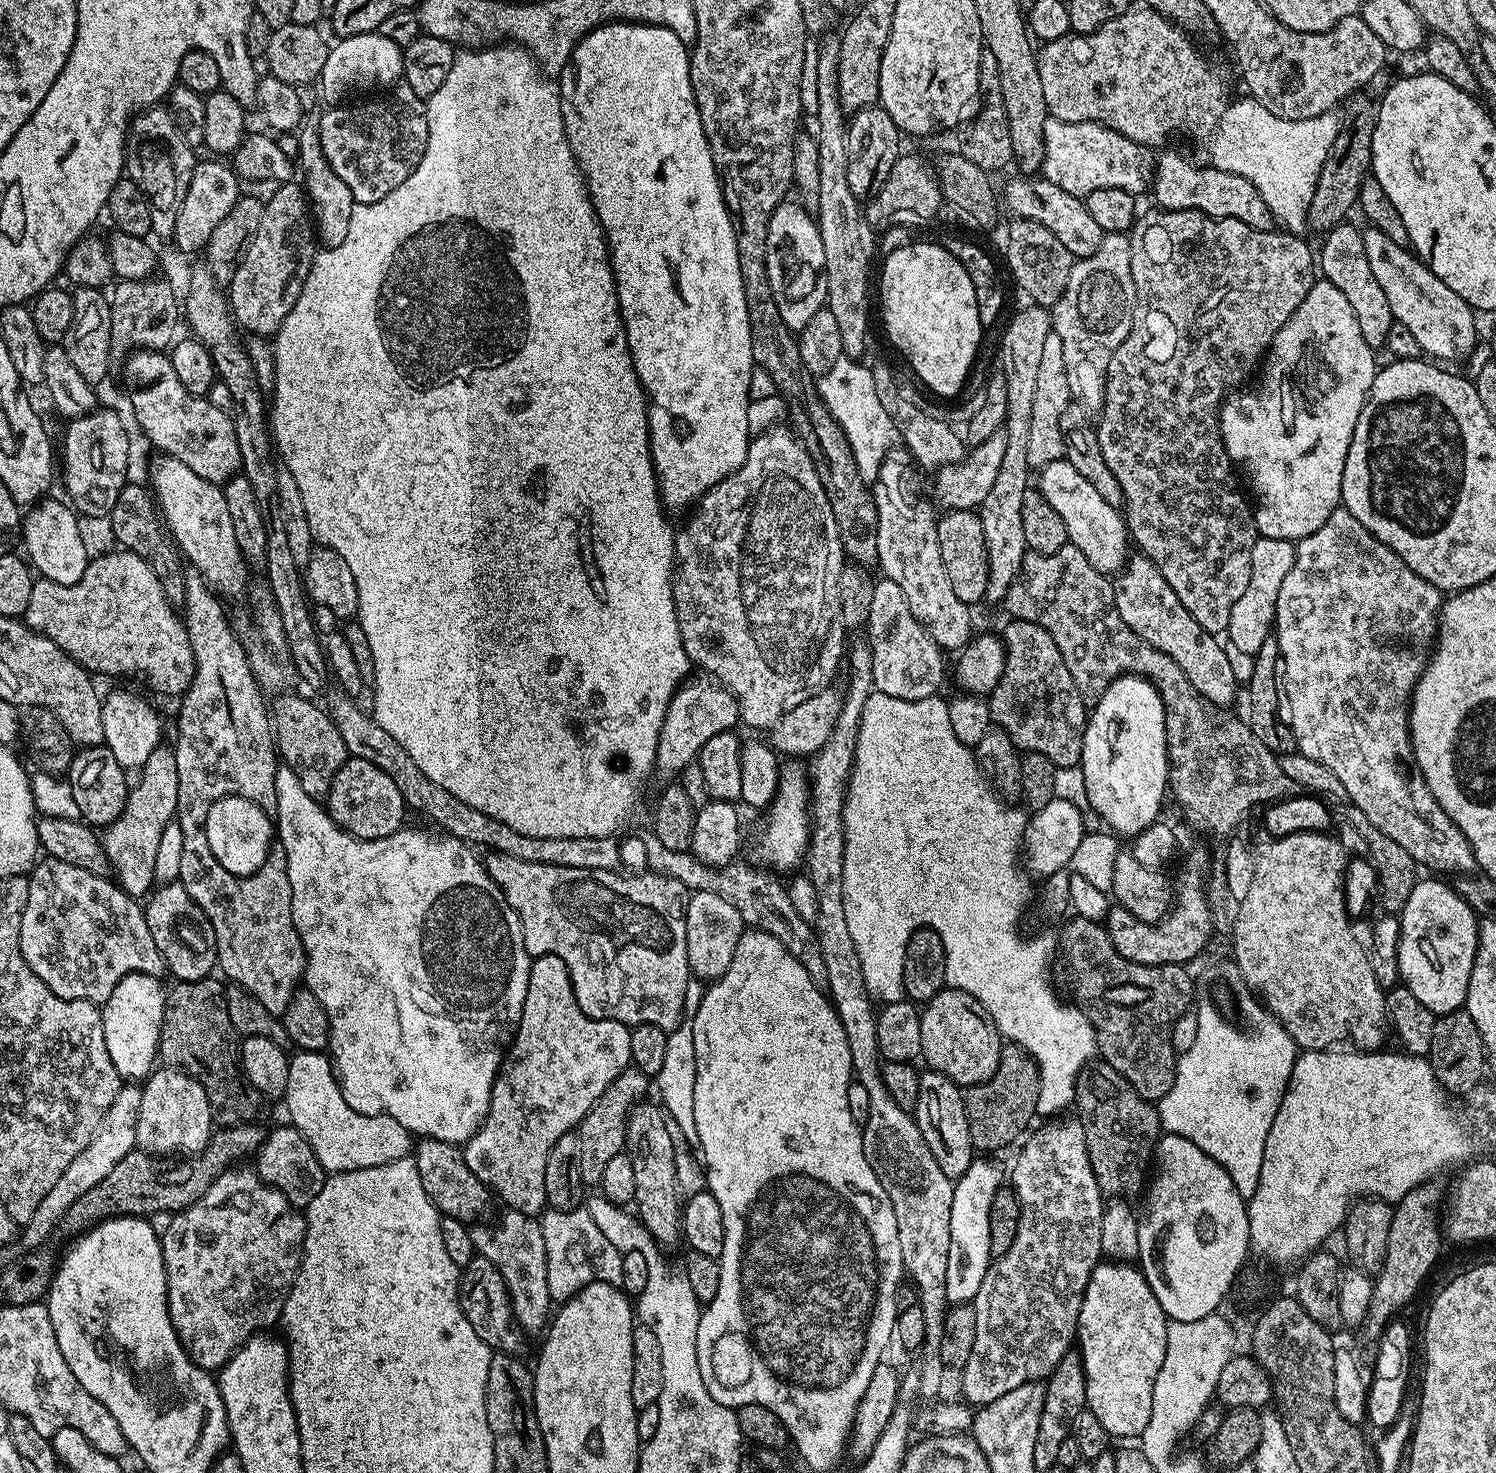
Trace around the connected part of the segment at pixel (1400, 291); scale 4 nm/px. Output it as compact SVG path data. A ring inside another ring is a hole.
M1368 226L1363 229L1363 233L1366 259L1370 261L1370 271L1373 272L1374 278L1378 278L1378 286L1382 286L1382 291L1390 302L1393 321L1399 327L1401 324L1412 335L1413 342L1425 352L1421 352L1425 357L1436 362L1467 361L1472 349L1478 343L1478 337L1476 337L1478 316L1474 309L1465 300L1458 298L1458 294L1454 294L1454 290L1450 290L1450 286L1446 286L1446 282L1439 280L1419 256L1413 254L1408 248L1390 242L1390 238L1386 238L1386 234L1382 234L1382 230Z

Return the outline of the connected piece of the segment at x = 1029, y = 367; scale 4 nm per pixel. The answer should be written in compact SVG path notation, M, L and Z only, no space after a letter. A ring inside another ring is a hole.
M1027 306L1008 324L1004 332L1004 360L1002 371L1006 378L1006 418L1003 431L1006 434L1006 450L1002 457L1002 467L994 478L994 486L990 494L981 502L978 515L982 522L982 534L986 535L987 544L987 586L985 601L1001 603L1009 592L1010 586L1016 580L1021 570L1021 564L1028 553L1025 534L1022 531L1022 498L1030 490L1028 475L1030 469L1026 458L1026 445L1030 439L1030 413L1034 410L1034 382L1038 382L1038 362L1042 359L1042 345L1046 342L1046 334L1052 331L1052 317L1049 309L1044 306Z

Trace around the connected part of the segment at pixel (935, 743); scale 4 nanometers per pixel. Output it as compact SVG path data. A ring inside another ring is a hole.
M874 690L874 691L873 691L873 692L871 692L871 693L870 693L870 695L868 695L868 697L867 697L867 698L866 698L866 706L862 706L862 718L861 718L861 719L860 719L860 725L859 725L859 726L858 726L858 738L857 738L857 739L856 739L856 749L855 749L855 750L854 750L854 762L853 762L853 763L852 763L852 773L850 773L850 775L849 775L849 776L848 776L848 793L846 793L846 795L845 795L845 796L844 796L844 861L843 861L843 862L842 862L842 902L843 902L843 903L844 903L844 905L845 905L845 906L846 906L846 926L847 926L847 927L848 927L848 928L849 928L849 930L850 930L850 935L851 935L851 938L852 938L852 940L853 940L853 941L854 941L854 950L855 950L855 951L856 951L856 953L857 953L857 954L858 954L858 962L862 962L862 978L863 978L863 979L864 979L864 985L865 985L865 986L866 986L866 990L867 990L867 991L868 991L868 994L869 994L869 996L871 996L871 997L872 997L872 999L873 999L873 1001L876 1001L876 1002L879 1002L879 1003L880 1003L880 1004L881 1004L881 1005L885 1005L885 1004L893 1004L893 1003L894 1003L894 1002L898 1002L898 1001L899 1001L899 1000L902 1000L902 999L905 999L905 994L904 994L904 963L905 963L905 962L906 962L906 946L907 946L907 945L908 945L908 943L909 943L909 942L910 942L910 938L911 938L911 937L912 937L912 936L913 936L913 934L914 934L914 933L915 933L915 932L917 932L917 930L918 930L918 929L920 929L920 928L932 928L932 929L934 929L934 931L936 931L936 933L938 933L938 935L940 935L940 937L941 937L941 938L942 938L942 942L943 942L943 943L944 943L944 953L945 953L945 954L946 954L946 978L945 978L945 979L944 979L944 983L945 983L945 985L947 985L947 987L950 987L950 988L957 988L957 989L958 989L958 990L962 990L962 991L963 991L963 992L965 992L965 993L966 993L966 994L970 994L970 995L971 995L971 996L973 996L973 997L974 997L974 998L978 998L978 1002L982 1002L982 1006L983 1006L983 1007L984 1007L984 1009L985 1009L985 1010L986 1010L986 1014L990 1014L990 1018L991 1018L991 1019L992 1019L992 1021L993 1021L993 1022L994 1022L994 1026L995 1026L995 1027L996 1027L996 1029L997 1029L997 1030L999 1030L999 1032L1000 1032L1000 1035L1001 1035L1001 1037L1003 1037L1003 1039L1004 1039L1004 1040L1005 1040L1005 1041L1008 1041L1008 1042L1011 1042L1011 1043L1013 1043L1013 1044L1018 1044L1018 1045L1020 1045L1020 1047L1021 1047L1021 1048L1024 1048L1024 1049L1026 1049L1026 1051L1027 1051L1027 1052L1029 1052L1029 1054L1030 1054L1030 1055L1031 1055L1031 1056L1033 1056L1033 1058L1034 1058L1034 1059L1035 1059L1035 1060L1036 1060L1036 1065L1038 1065L1038 1067L1039 1067L1039 1068L1040 1068L1040 1093L1039 1093L1039 1094L1038 1094L1038 1106L1037 1106L1037 1107L1036 1107L1036 1110L1037 1110L1037 1113L1039 1113L1039 1115L1040 1115L1040 1116L1041 1116L1041 1117L1042 1117L1042 1116L1043 1116L1043 1115L1044 1115L1044 1116L1048 1116L1048 1117L1044 1117L1044 1118L1050 1118L1050 1117L1053 1117L1053 1116L1050 1116L1050 1115L1052 1115L1052 1114L1053 1114L1053 1113L1054 1113L1054 1112L1058 1112L1058 1111L1060 1111L1060 1110L1061 1110L1061 1109L1062 1109L1062 1108L1064 1108L1064 1107L1066 1107L1066 1106L1067 1106L1067 1104L1068 1104L1068 1107L1069 1107L1069 1105L1071 1105L1071 1104L1072 1104L1072 1103L1073 1103L1073 1101L1075 1101L1075 1099L1076 1099L1076 1079L1078 1079L1078 1077L1079 1077L1079 1076L1080 1076L1080 1073L1081 1073L1081 1072L1083 1072L1083 1071L1084 1071L1084 1069L1085 1069L1085 1068L1087 1068L1087 1067L1089 1067L1089 1065L1091 1065L1091 1064L1092 1064L1092 1063L1093 1063L1093 1061L1095 1061L1095 1060L1096 1060L1096 1059L1097 1059L1097 1056L1098 1056L1098 1047L1097 1047L1097 1044L1096 1044L1096 1031L1095 1031L1095 1030L1094 1030L1094 1026L1093 1026L1093 1025L1092 1025L1092 1023L1090 1023L1090 1022L1089 1022L1089 1021L1088 1021L1088 1019L1087 1019L1087 1018L1085 1018L1085 1017L1084 1017L1084 1012L1083 1012L1083 1010L1082 1010L1082 1009L1080 1009L1080 1008L1078 1008L1078 1007L1076 1007L1076 1005L1075 1005L1075 1003L1072 1003L1072 1002L1067 1002L1067 1003L1068 1003L1068 1004L1063 1004L1063 1002L1062 1002L1062 1001L1060 1001L1060 1000L1059 1000L1059 998L1058 998L1058 997L1056 997L1056 992L1055 992L1055 990L1054 990L1054 989L1052 989L1052 984L1051 984L1051 982L1050 982L1050 981L1048 981L1048 967L1050 967L1050 966L1051 966L1051 964L1052 964L1052 967L1053 967L1053 964L1054 964L1054 957L1055 957L1055 956L1056 956L1056 955L1057 955L1057 952L1058 952L1058 936L1057 936L1057 933L1056 933L1056 932L1055 932L1055 931L1053 931L1053 932L1040 932L1040 933L1038 933L1038 934L1037 934L1037 936L1032 936L1032 937L1030 937L1030 938L1029 938L1029 940L1027 940L1027 938L1026 938L1026 937L1024 937L1024 936L1020 936L1020 928L1019 928L1019 924L1020 924L1020 919L1022 919L1022 918L1023 918L1023 916L1024 916L1024 907L1026 907L1026 906L1027 906L1027 904L1028 904L1028 903L1030 903L1030 902L1031 902L1031 900L1032 900L1032 884L1031 884L1031 882L1032 882L1032 883L1033 883L1033 881L1032 881L1032 880L1031 880L1031 879L1029 879L1029 877L1028 877L1028 876L1027 876L1027 875L1026 875L1026 872L1025 872L1025 869L1024 869L1024 868L1023 868L1023 867L1022 867L1022 845L1023 845L1023 842L1024 842L1024 831L1025 831L1025 830L1026 830L1026 826L1027 826L1027 825L1028 825L1028 817L1029 817L1029 813L1028 813L1028 812L1027 812L1027 811L1025 811L1025 809L1024 809L1024 808L1023 808L1023 807L1020 807L1020 808L1021 808L1021 809L1020 809L1020 808L1015 808L1015 806L1014 806L1014 805L1012 805L1012 804L1007 804L1007 802L1006 802L1006 801L1004 801L1004 800L1007 800L1007 799L1005 799L1005 797L1004 797L1004 796L1003 796L1003 795L1001 795L1001 793L1000 793L1000 792L999 792L999 791L997 791L997 789L996 789L996 788L995 788L995 787L994 787L994 784L993 784L993 781L992 781L992 780L991 780L991 779L989 779L989 777L987 777L987 776L985 776L985 774L984 774L984 771L982 771L982 770L981 770L981 768L980 768L980 763L979 763L979 762L977 762L977 761L976 761L976 754L975 754L975 751L973 751L973 749L972 749L972 748L971 748L971 747L969 747L969 745L966 745L966 744L963 744L963 743L962 743L962 742L958 742L958 737L956 737L956 736L955 736L955 734L954 734L954 729L952 729L952 728L951 728L951 727L950 727L950 710L949 710L949 709L948 709L948 700L947 700L947 699L945 699L945 697L943 697L943 698L942 698L942 697L943 697L943 695L940 695L940 694L937 694L937 695L935 695L935 696L931 696L931 697L930 697L930 698L922 698L922 699L921 699L921 700L907 700L907 699L906 699L906 698L890 698L890 694L882 694L882 693L881 693L881 692L877 692L877 691L875 691L875 690Z

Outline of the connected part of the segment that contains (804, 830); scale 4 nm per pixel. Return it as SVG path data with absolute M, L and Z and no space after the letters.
M785 763L783 767L781 767L780 770L780 781L778 782L778 786L776 787L776 796L775 798L772 799L771 804L768 805L766 809L766 815L768 817L765 818L764 820L764 829L761 830L760 832L760 845L757 846L756 852L758 855L760 855L760 860L759 863L761 865L767 866L769 869L775 870L777 873L784 874L782 872L788 872L791 873L793 870L791 868L796 868L805 863L806 857L808 855L808 839L812 837L812 817L810 815L810 780L809 777L806 775L806 768L804 765L804 768L800 764L788 764Z

